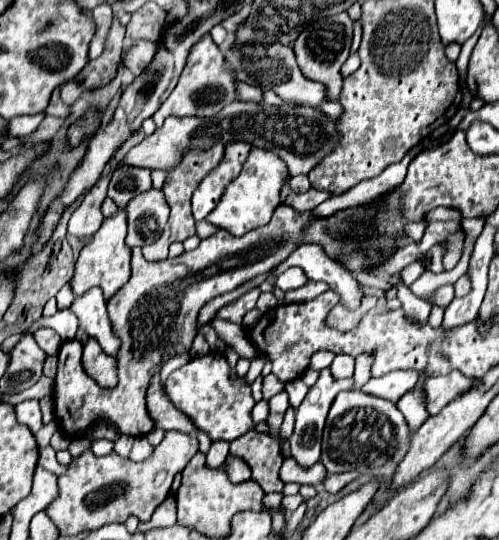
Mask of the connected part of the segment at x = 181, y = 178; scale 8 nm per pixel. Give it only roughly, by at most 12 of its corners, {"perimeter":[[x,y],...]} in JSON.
{"perimeter":[[221,143],[187,151],[163,185],[171,207],[167,227],[143,247],[145,259],[165,259],[173,241],[195,235],[191,197],[223,161]]}

